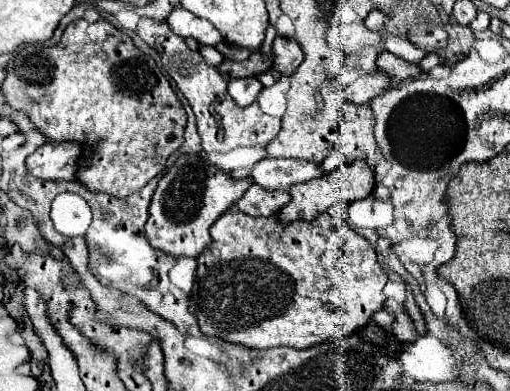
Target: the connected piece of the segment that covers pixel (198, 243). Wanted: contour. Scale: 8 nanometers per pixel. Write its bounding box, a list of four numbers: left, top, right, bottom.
[145,153,251,257]

